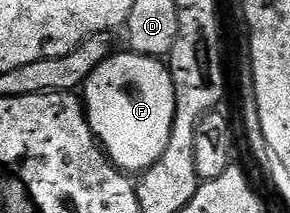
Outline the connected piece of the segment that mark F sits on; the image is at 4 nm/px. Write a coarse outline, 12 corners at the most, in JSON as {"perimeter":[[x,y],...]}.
{"perimeter":[[112,53],[81,88],[112,164],[157,162],[175,115],[160,59]]}

